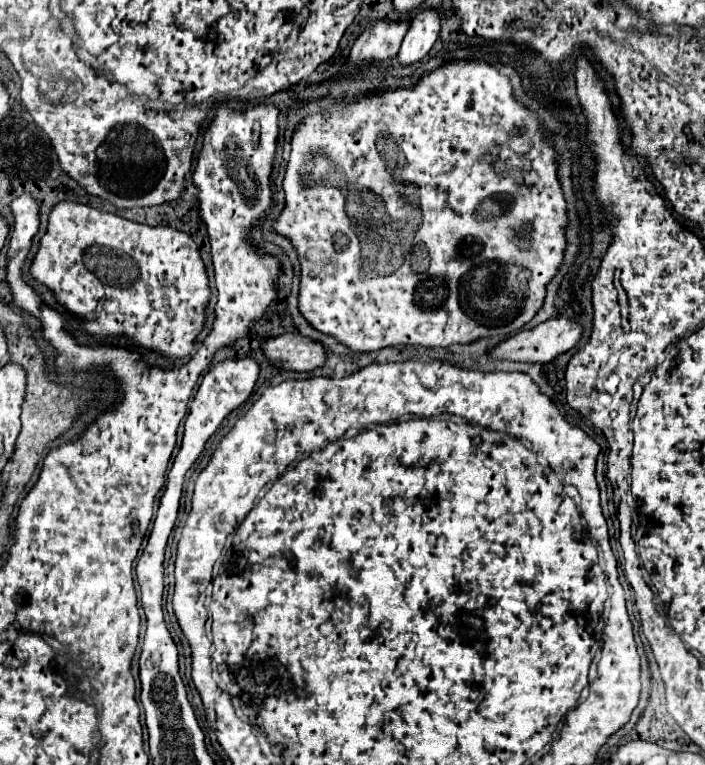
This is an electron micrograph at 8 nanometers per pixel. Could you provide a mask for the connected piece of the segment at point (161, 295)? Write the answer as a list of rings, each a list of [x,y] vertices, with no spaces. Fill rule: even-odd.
[[[60,201],[54,205],[48,229],[40,239],[30,265],[30,273],[54,293],[56,301],[68,313],[78,313],[78,319],[90,325],[90,331],[86,331],[90,337],[112,339],[126,335],[136,349],[154,351],[170,361],[178,361],[194,353],[196,339],[204,331],[206,307],[212,297],[204,261],[198,245],[188,233],[172,227],[134,223],[74,201]]]

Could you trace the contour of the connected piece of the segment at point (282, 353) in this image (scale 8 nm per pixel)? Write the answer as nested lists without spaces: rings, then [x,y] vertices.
[[[284,333],[262,345],[272,365],[286,371],[314,371],[326,363],[326,347],[298,333]]]

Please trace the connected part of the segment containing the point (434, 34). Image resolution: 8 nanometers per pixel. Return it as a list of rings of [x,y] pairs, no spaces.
[[[422,11],[418,13],[412,23],[410,29],[402,41],[400,53],[398,53],[398,61],[400,65],[408,67],[414,65],[418,61],[422,61],[428,51],[432,49],[434,41],[438,39],[440,33],[440,19],[434,11]]]

